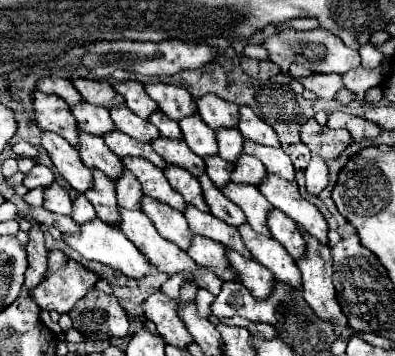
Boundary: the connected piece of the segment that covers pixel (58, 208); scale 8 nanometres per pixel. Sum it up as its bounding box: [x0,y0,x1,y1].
[43,183,71,215]

